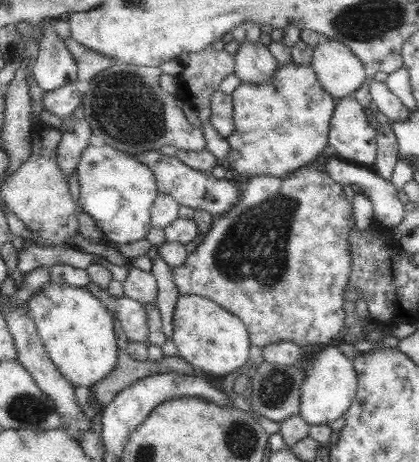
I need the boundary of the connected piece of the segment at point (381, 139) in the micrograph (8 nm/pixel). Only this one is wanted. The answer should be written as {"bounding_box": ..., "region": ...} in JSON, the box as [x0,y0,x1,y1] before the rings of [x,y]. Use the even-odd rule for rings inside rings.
{"bounding_box":[373,124,400,180],"region":[[[378,124],[377,127],[377,150],[378,157],[373,166],[373,170],[385,180],[392,180],[392,176],[400,159],[400,146],[397,135],[389,125]]]}

